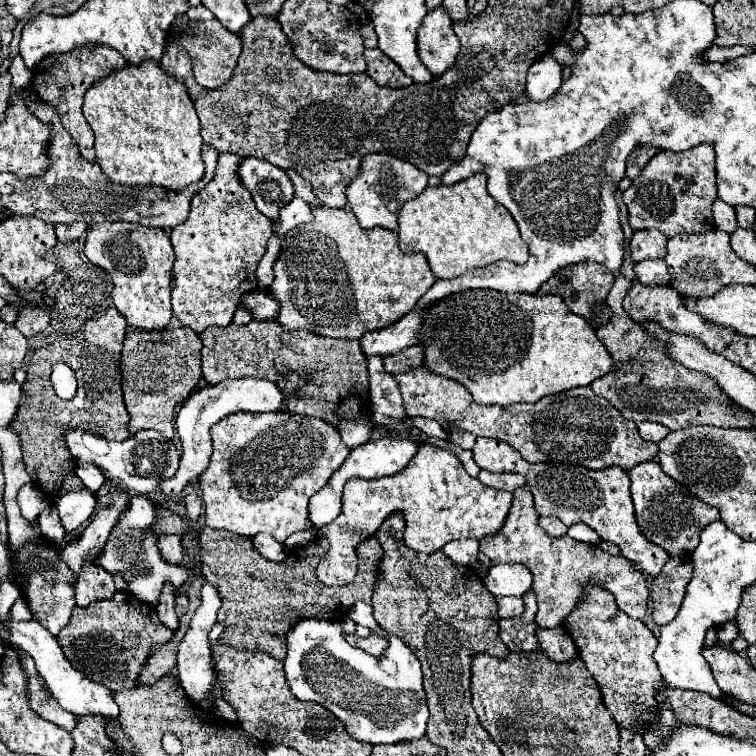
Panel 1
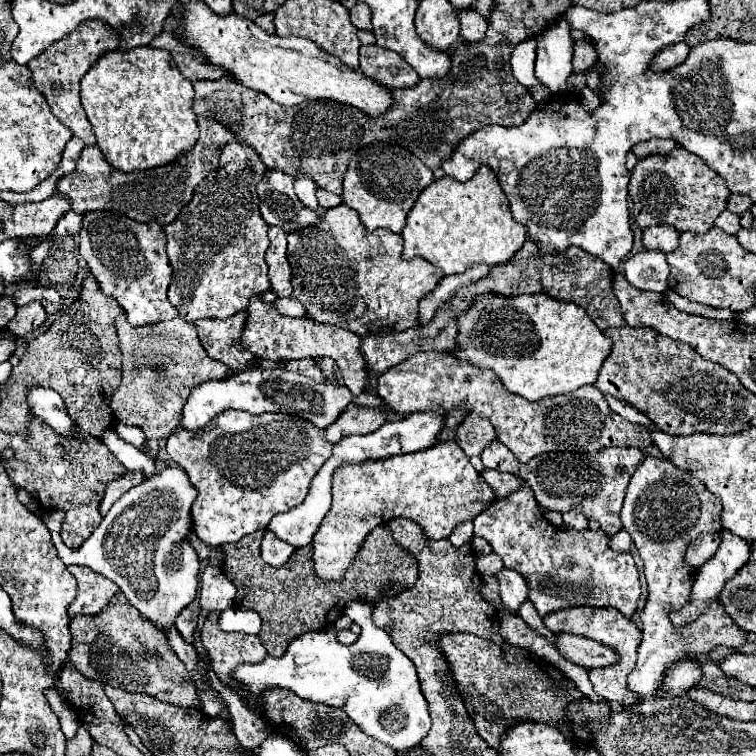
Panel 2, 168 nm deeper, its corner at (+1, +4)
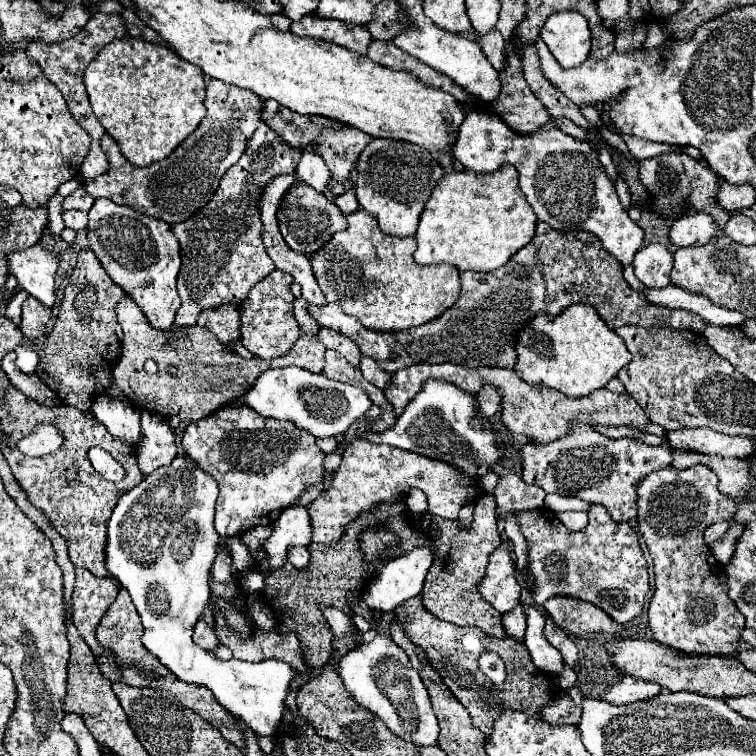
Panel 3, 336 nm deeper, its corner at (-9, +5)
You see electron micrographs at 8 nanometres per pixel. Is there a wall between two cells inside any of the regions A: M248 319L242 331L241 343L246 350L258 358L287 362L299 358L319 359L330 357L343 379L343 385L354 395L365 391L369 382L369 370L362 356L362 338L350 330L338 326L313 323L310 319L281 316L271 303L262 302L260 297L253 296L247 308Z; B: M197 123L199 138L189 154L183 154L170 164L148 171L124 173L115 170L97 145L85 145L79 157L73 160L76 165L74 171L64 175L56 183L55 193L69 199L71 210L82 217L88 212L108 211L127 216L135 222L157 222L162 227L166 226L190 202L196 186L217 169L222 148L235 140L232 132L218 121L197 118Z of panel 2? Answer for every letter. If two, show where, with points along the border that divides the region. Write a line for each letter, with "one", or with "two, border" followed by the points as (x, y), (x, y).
A: one
B: one

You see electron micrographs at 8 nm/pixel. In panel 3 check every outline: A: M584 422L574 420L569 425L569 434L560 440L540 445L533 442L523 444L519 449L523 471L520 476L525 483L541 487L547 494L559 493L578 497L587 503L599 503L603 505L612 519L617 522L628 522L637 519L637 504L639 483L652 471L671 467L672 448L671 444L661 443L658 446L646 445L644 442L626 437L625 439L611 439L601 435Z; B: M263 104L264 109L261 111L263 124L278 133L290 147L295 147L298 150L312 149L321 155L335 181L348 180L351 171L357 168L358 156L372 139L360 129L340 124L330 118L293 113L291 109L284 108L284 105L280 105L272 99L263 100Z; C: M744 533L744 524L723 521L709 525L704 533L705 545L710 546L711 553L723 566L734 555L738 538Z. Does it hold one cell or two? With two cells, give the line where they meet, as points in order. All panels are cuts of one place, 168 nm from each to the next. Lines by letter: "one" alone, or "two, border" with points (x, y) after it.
A: one
B: one
C: two, border (731, 522), (724, 534), (715, 540), (711, 546)

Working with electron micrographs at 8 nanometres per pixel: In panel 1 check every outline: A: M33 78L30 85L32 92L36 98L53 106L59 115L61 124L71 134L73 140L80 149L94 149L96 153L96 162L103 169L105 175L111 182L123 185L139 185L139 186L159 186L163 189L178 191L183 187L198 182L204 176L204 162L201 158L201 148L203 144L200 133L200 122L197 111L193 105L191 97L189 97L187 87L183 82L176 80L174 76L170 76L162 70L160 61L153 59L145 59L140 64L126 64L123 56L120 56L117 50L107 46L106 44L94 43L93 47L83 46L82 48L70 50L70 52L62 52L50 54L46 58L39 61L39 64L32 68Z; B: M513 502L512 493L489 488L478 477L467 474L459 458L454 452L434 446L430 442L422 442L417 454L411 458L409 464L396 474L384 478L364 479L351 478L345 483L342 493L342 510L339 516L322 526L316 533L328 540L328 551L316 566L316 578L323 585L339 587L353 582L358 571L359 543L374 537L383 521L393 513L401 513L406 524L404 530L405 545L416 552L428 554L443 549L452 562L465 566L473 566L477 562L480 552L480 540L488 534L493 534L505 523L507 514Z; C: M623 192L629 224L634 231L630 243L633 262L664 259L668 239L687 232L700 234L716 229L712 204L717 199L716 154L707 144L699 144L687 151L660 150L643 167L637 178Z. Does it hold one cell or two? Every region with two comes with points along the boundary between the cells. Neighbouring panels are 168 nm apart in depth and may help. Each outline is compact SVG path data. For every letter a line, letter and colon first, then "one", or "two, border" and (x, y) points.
A: two, border (126, 64), (100, 77), (83, 94), (81, 110), (93, 132), (94, 148)
B: two, border (479, 541), (470, 537), (457, 538), (448, 541), (441, 548)
C: two, border (634, 232), (640, 229), (656, 228), (667, 239)

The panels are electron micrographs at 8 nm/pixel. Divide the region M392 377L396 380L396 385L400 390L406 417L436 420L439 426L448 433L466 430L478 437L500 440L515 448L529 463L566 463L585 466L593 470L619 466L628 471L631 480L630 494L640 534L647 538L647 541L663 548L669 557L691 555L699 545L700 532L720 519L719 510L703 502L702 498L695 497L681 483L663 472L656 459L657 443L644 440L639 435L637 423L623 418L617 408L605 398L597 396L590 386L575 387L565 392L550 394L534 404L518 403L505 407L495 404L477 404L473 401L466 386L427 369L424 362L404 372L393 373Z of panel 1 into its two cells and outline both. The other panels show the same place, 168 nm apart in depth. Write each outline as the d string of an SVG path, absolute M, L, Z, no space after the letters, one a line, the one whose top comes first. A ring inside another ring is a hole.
M424 362L404 372L393 373L392 377L396 380L396 385L400 390L406 417L436 420L439 426L448 433L466 430L466 432L471 432L478 437L500 440L515 448L529 463L566 463L585 466L585 468L593 470L602 470L608 466L619 466L623 470L631 471L634 466L641 464L641 462L656 459L658 454L657 443L644 440L639 435L637 423L623 418L617 408L605 398L597 396L590 386L575 387L565 392L550 394L550 396L545 396L534 404L518 403L505 407L495 404L477 404L473 401L466 386L427 369Z
M658 459L646 460L628 471L631 485L630 494L633 501L635 519L640 534L663 548L669 557L686 557L693 553L700 542L700 532L720 519L719 510L695 497L681 483L665 474Z

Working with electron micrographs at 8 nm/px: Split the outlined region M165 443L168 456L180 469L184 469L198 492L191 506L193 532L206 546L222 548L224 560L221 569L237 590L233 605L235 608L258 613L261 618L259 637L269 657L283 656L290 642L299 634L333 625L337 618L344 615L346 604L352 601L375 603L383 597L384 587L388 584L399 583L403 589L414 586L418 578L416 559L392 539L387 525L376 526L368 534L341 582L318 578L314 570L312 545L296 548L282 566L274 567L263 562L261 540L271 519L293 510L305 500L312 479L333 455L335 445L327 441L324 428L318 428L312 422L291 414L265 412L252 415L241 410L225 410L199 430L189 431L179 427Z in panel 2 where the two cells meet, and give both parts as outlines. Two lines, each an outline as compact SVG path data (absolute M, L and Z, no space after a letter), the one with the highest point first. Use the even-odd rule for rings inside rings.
M225 410L196 431L179 427L165 443L168 456L184 469L198 492L191 506L193 532L210 548L236 543L257 530L265 531L275 515L298 507L305 500L312 479L331 458L335 447L327 441L324 428L299 416L276 412L252 415L241 410Z
M387 525L376 526L364 540L357 557L352 565L346 570L341 582L328 582L318 578L314 570L312 545L296 548L294 553L286 561L286 564L274 567L263 562L261 557L261 540L265 531L257 530L236 543L226 543L219 546L224 552L221 569L226 578L234 583L236 596L233 601L235 608L242 610L254 610L261 618L260 641L266 648L269 657L281 657L292 640L299 634L310 633L313 630L321 630L324 626L331 626L334 621L345 613L346 604L352 601L375 603L383 597L384 587L388 584L399 583L403 589L414 586L418 578L418 565L416 559L403 550L401 546L392 539L390 528Z

